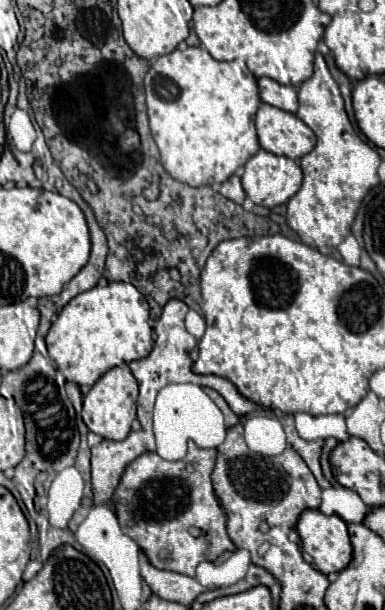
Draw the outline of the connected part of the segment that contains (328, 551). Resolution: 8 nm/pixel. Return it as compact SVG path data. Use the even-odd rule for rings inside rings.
M304 509L296 521L296 531L300 535L302 551L312 557L312 563L322 573L338 573L352 559L352 545L348 537L348 527L338 515L324 515L318 509Z

